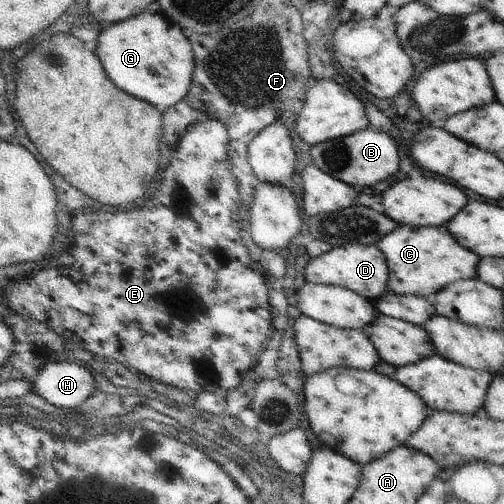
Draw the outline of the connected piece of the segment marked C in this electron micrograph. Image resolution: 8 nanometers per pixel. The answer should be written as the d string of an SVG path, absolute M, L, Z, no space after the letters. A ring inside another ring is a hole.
M398 225L390 234L376 242L386 258L388 267L387 290L398 295L416 295L431 299L448 284L460 279L477 278L478 256L472 250L460 246L459 242L442 227L415 227Z

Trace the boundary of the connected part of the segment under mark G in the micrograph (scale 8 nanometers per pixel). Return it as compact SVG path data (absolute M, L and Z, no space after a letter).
M146 10L124 22L104 26L95 53L118 88L154 106L176 106L190 90L194 72L192 45L162 12L151 14Z

